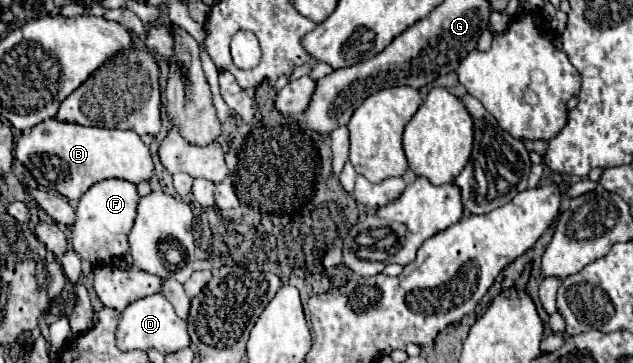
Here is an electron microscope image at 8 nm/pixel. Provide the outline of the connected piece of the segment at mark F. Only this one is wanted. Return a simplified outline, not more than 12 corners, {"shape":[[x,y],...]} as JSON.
{"shape":[[110,178],[90,186],[72,226],[92,266],[128,252],[138,190]]}

